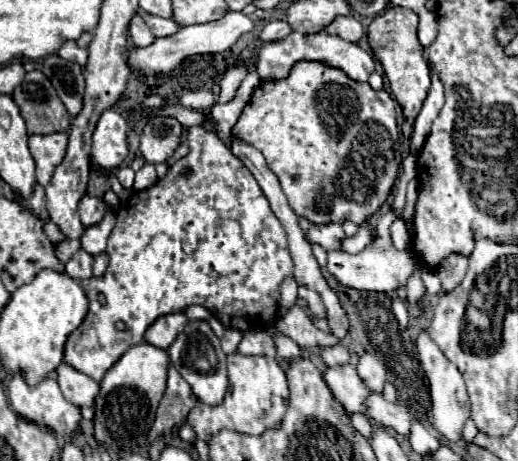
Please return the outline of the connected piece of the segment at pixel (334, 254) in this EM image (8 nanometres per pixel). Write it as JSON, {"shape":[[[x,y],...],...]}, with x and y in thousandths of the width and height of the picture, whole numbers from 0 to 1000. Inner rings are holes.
{"shape":[[[751,453],[736,475],[732,475],[732,488],[724,497],[728,505],[728,518],[705,536],[697,549],[689,553],[678,553],[678,549],[666,549],[666,544],[635,544],[635,557],[631,557],[631,588],[666,623],[678,623],[678,627],[701,627],[701,631],[739,631],[739,636],[759,636],[766,631],[766,623],[782,618],[790,597],[797,592],[801,575],[797,575],[797,562],[790,553],[790,544],[766,544],[755,527],[755,505],[751,505],[751,492],[755,484],[763,479],[763,458]]]}

